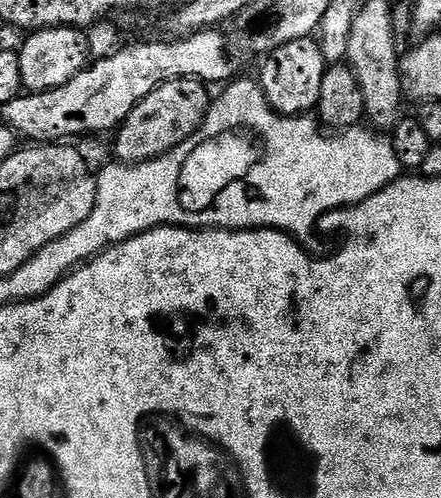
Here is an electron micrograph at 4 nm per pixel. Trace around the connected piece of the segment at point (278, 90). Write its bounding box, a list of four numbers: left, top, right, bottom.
[256,38,328,117]

